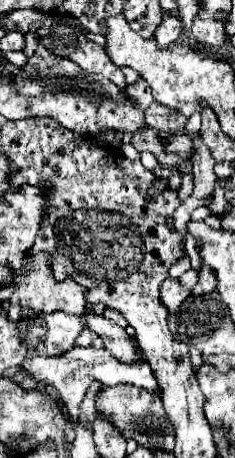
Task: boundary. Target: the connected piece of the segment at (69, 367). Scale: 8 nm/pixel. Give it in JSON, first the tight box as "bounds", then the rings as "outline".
{"bounds":[20,347,162,422],"outline":[[[74,347],[68,353],[56,355],[56,357],[28,357],[20,363],[20,369],[24,373],[28,373],[32,379],[36,379],[44,385],[50,385],[60,393],[72,422],[79,422],[80,406],[90,381],[102,381],[104,385],[110,385],[110,387],[120,385],[120,383],[132,383],[136,387],[144,387],[144,389],[150,389],[152,393],[162,395],[162,389],[158,387],[158,381],[156,381],[154,373],[150,371],[150,365],[146,361],[136,363],[136,365],[126,365],[122,361],[116,361],[116,357],[108,353],[108,349]]]}

